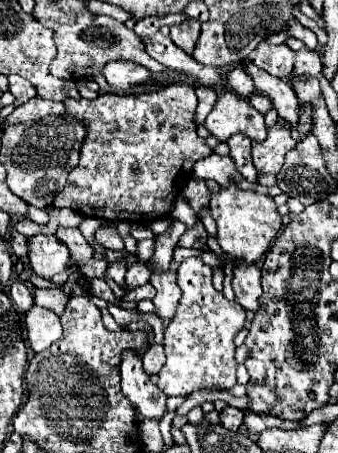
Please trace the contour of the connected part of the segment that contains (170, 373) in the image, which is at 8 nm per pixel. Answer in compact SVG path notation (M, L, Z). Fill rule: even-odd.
M189 257L179 265L177 283L183 295L175 317L165 329L163 347L167 361L159 371L157 385L167 395L179 397L187 397L193 391L209 387L231 389L237 383L233 339L245 325L245 309L235 301L227 301L225 295L213 287L211 267L205 265L199 257Z

